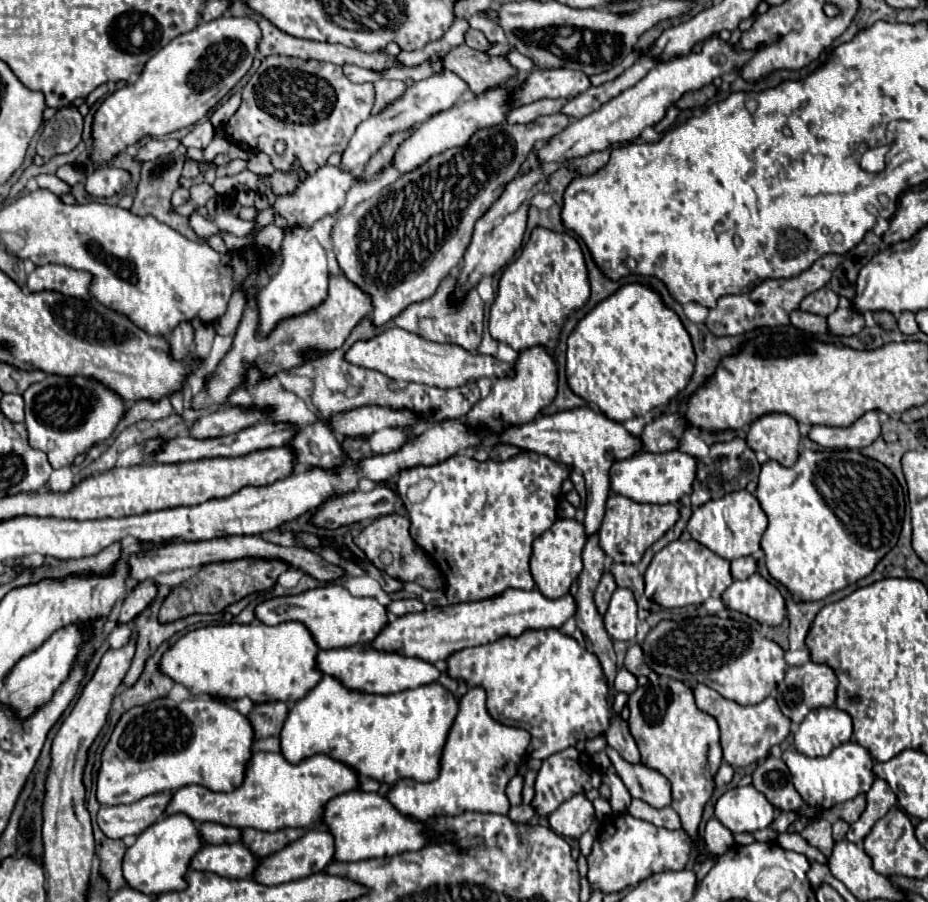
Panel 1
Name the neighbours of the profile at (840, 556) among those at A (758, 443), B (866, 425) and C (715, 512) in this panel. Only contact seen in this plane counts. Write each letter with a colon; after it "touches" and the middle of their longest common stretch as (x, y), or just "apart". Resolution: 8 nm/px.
A: touches (787, 466)
B: touches (843, 449)
C: touches (767, 520)

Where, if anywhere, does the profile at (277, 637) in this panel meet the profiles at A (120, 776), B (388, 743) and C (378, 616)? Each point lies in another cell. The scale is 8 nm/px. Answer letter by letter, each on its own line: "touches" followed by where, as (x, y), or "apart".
A: touches (217, 697)
B: touches (309, 690)
C: touches (293, 620)

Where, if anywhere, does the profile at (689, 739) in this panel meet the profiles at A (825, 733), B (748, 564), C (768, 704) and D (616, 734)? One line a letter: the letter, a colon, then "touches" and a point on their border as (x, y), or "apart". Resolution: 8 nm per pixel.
A: apart
B: apart
C: touches (713, 717)
D: touches (634, 741)

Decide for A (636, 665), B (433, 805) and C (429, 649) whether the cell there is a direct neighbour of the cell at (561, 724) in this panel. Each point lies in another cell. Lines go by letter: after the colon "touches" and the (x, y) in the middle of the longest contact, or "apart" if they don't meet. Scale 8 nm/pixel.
A: apart
B: touches (501, 722)
C: touches (500, 638)

